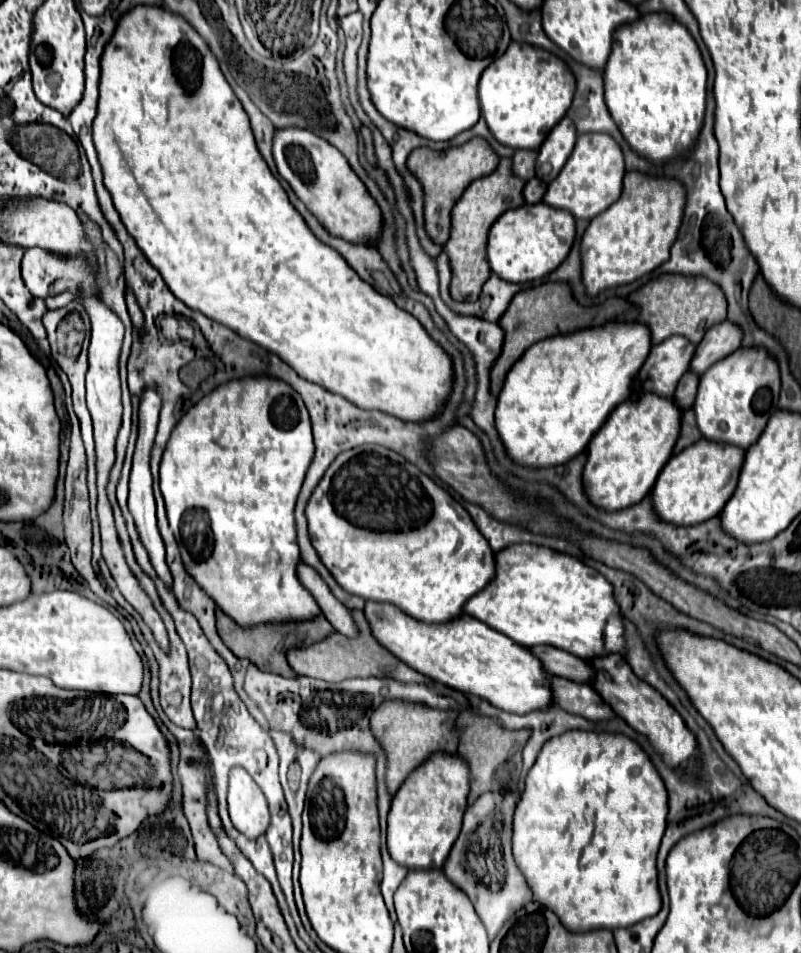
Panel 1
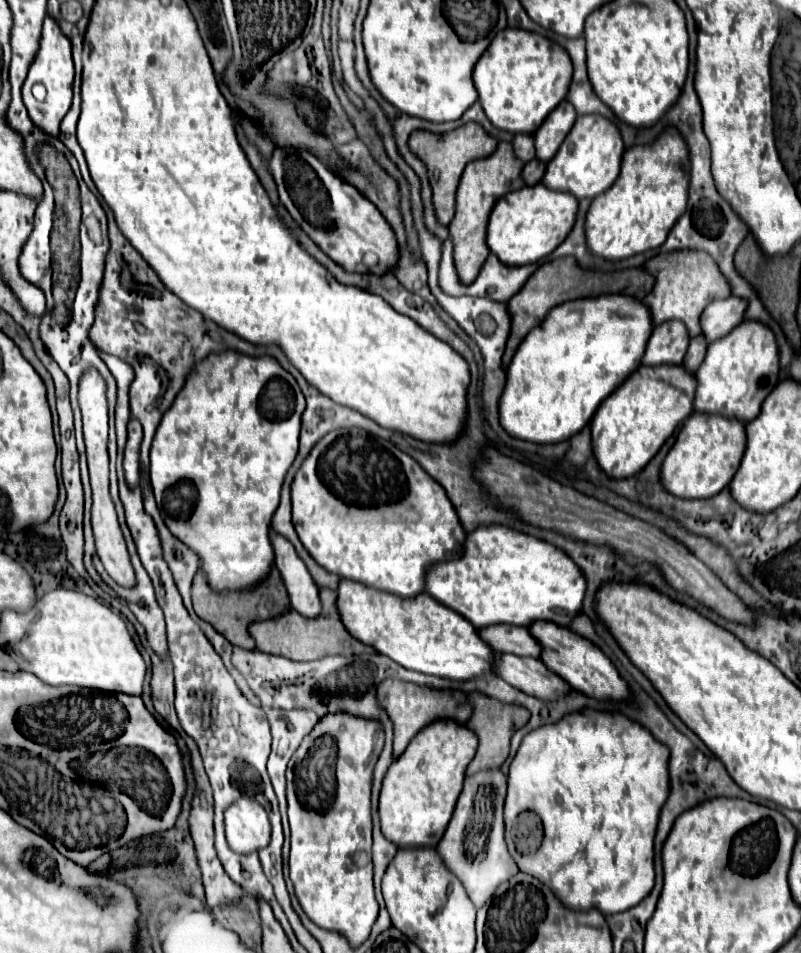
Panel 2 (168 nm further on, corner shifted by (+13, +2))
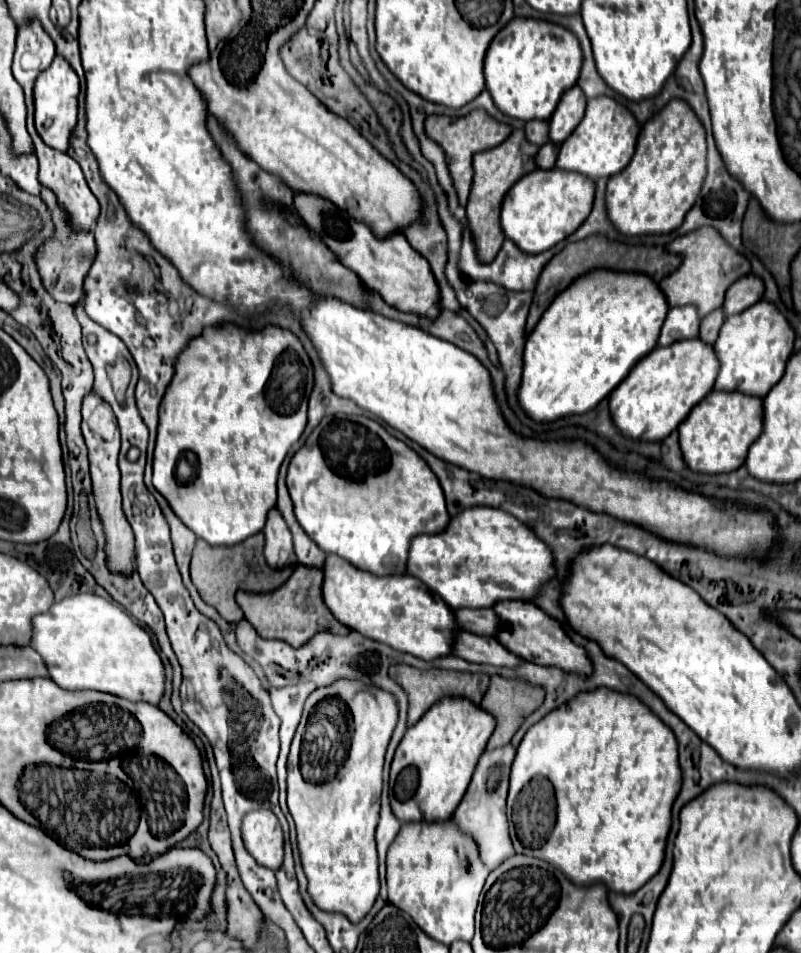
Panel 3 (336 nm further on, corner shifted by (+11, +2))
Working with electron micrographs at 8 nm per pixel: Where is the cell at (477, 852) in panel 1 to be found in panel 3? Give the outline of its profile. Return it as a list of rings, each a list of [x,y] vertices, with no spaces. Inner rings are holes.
[[[508,744],[506,748],[498,748],[494,752],[484,752],[478,760],[476,772],[472,776],[472,782],[458,804],[452,820],[456,822],[458,830],[468,834],[476,846],[482,864],[492,872],[498,868],[504,860],[514,856],[514,848],[508,836],[508,820],[506,820],[506,794],[508,794],[508,774],[514,760],[516,750]]]

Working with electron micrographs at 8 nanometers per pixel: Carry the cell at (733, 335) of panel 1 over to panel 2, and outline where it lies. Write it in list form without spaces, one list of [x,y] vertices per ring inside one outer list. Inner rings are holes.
[[[728,296],[724,300],[716,300],[708,304],[702,314],[702,334],[708,342],[726,336],[732,328],[736,328],[744,320],[744,312],[748,308],[748,300],[738,296]]]

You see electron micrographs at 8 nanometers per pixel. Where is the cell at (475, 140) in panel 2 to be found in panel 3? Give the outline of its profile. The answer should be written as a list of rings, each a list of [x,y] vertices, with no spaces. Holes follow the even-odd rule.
[[[474,110],[464,118],[428,116],[426,122],[424,122],[424,132],[430,140],[434,140],[444,150],[448,172],[450,172],[450,178],[452,178],[456,194],[458,194],[458,202],[460,202],[460,206],[466,206],[470,184],[472,184],[472,156],[476,152],[490,150],[490,148],[502,144],[508,138],[508,134],[512,132],[512,128],[506,126],[506,124],[496,122],[484,110]]]

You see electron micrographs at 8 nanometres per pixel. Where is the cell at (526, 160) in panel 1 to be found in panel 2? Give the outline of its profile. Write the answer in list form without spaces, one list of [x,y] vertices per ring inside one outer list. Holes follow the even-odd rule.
[[[534,134],[532,136],[514,136],[514,154],[522,162],[534,160],[534,156],[536,156],[536,152],[534,152]]]

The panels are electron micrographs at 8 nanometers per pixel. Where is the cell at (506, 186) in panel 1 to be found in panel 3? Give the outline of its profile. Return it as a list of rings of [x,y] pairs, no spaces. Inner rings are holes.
[[[514,130],[500,146],[486,150],[486,152],[478,152],[474,156],[474,182],[470,188],[470,198],[468,198],[468,206],[466,206],[466,218],[468,218],[468,226],[476,244],[476,254],[478,260],[482,264],[492,262],[504,242],[502,238],[502,228],[500,228],[500,206],[502,206],[502,198],[504,194],[526,174],[530,174],[536,164],[534,164],[534,156],[536,156],[538,148],[534,148],[534,144],[530,144],[528,140],[524,140],[524,132],[522,130]]]

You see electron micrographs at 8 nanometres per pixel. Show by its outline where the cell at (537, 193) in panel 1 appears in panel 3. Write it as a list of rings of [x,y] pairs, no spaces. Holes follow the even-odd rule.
[[[548,142],[548,144],[544,144],[544,146],[538,150],[538,154],[536,154],[536,166],[542,168],[542,170],[554,168],[556,156],[558,156],[558,146],[552,144],[552,142]]]

